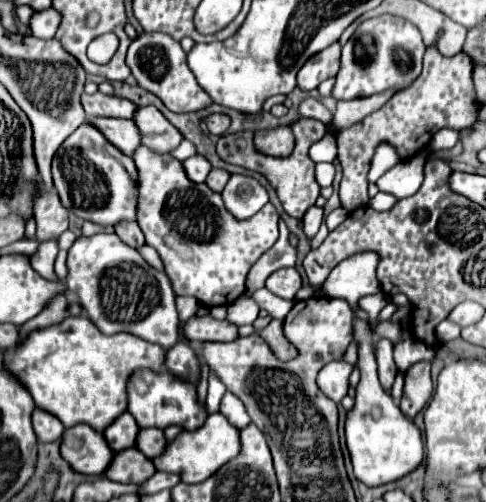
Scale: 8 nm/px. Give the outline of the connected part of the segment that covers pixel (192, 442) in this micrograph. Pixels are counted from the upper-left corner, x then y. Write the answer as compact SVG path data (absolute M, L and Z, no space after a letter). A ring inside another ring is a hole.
M212 414L206 418L204 426L200 426L198 430L194 432L184 430L176 440L168 442L162 456L154 458L154 466L156 470L180 474L182 482L186 484L198 484L198 482L208 480L212 474L216 474L224 464L234 460L240 452L242 452L240 430L230 426L230 422L222 418L222 414Z

